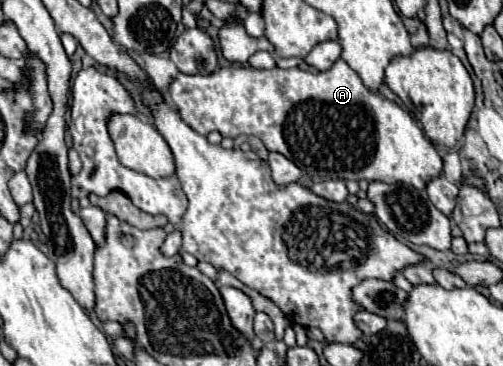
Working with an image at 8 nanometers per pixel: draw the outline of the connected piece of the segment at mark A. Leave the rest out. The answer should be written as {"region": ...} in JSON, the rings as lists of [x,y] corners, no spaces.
{"region":[[[338,59],[324,73],[294,69],[252,69],[248,65],[228,65],[212,75],[178,75],[170,85],[170,97],[180,107],[180,117],[196,133],[208,135],[218,131],[222,137],[256,135],[268,151],[278,151],[294,161],[312,179],[344,181],[382,181],[406,183],[424,189],[432,177],[442,173],[442,157],[432,141],[424,135],[418,121],[398,103],[382,97],[378,91],[364,87],[356,71]]]}

